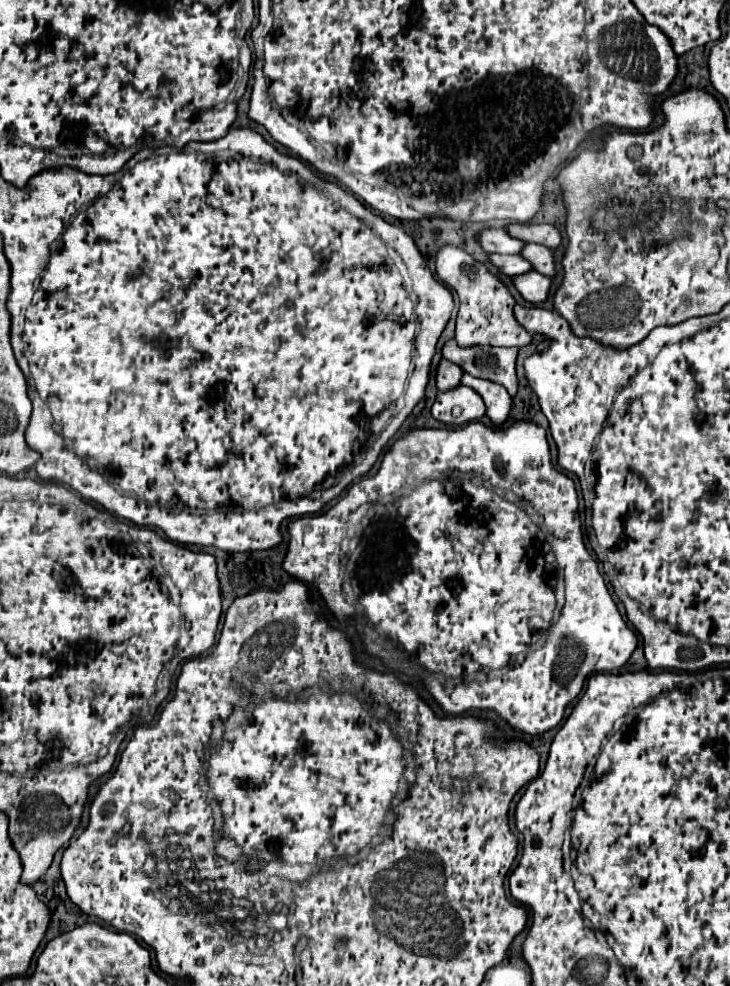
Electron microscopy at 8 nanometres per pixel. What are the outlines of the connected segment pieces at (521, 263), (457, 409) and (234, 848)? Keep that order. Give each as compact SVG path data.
M490 253L488 255L488 261L498 267L504 275L512 277L512 275L520 275L520 273L526 273L530 271L530 263L518 255L498 255L498 253Z
M466 385L438 393L432 405L432 417L446 425L466 425L484 417L484 401Z
M232 839L220 840L216 846L216 853L229 862L238 860L242 854L242 848Z

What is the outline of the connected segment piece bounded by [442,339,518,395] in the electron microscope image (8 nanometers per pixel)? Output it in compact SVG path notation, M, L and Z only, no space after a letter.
M448 339L442 347L442 357L460 365L466 373L500 383L508 389L510 395L518 389L516 379L516 355L518 349L514 347L462 347L454 339Z

